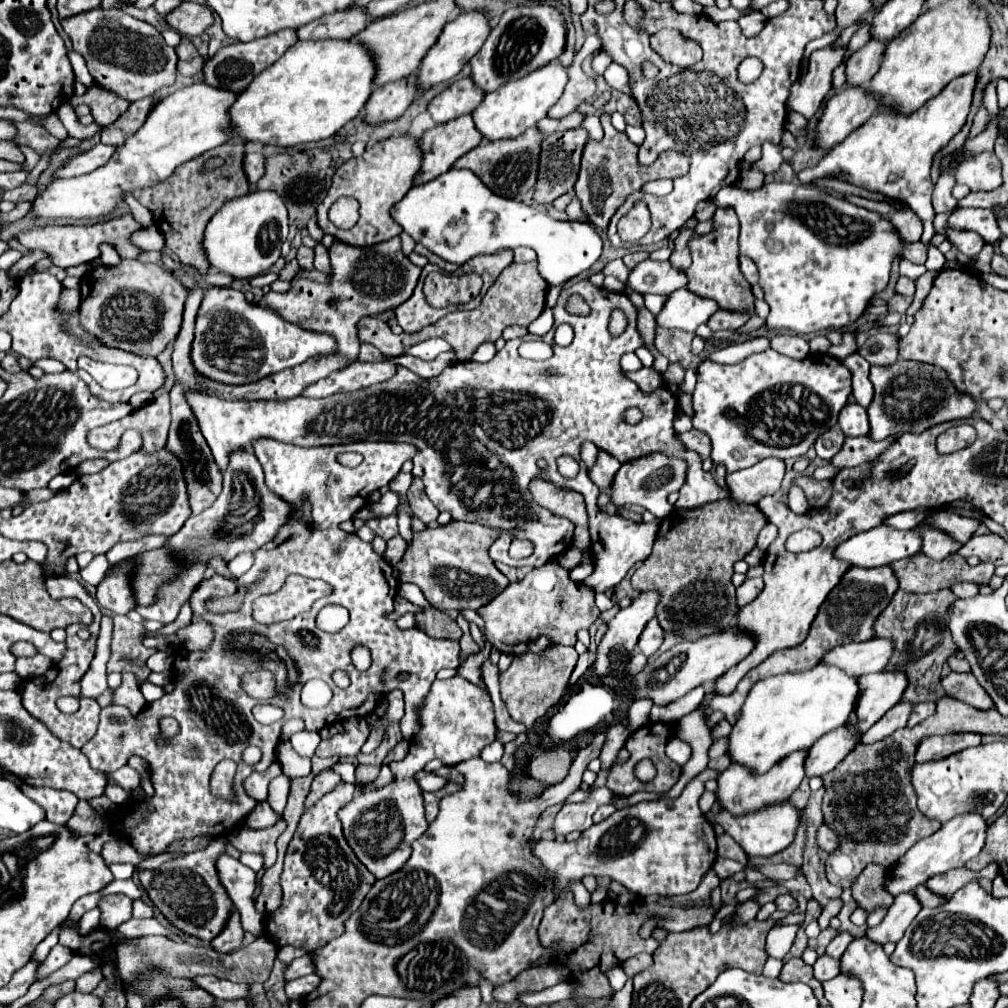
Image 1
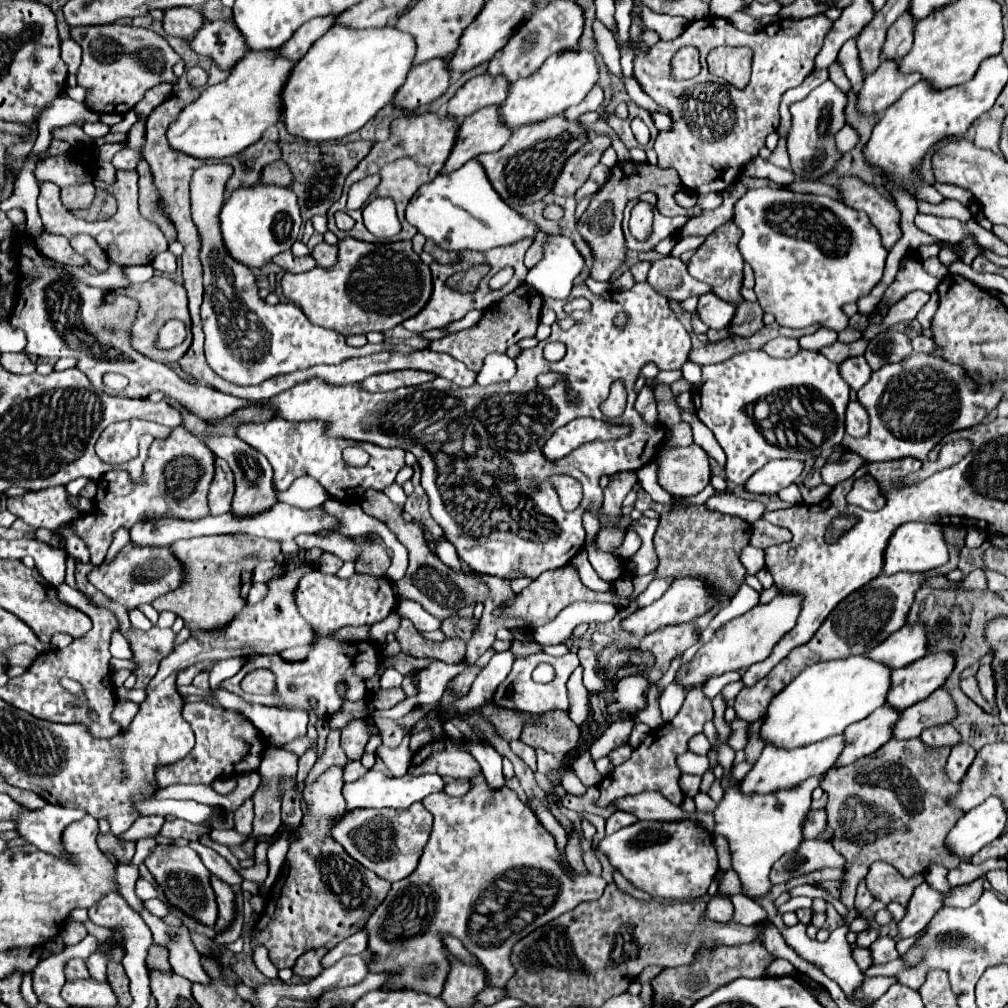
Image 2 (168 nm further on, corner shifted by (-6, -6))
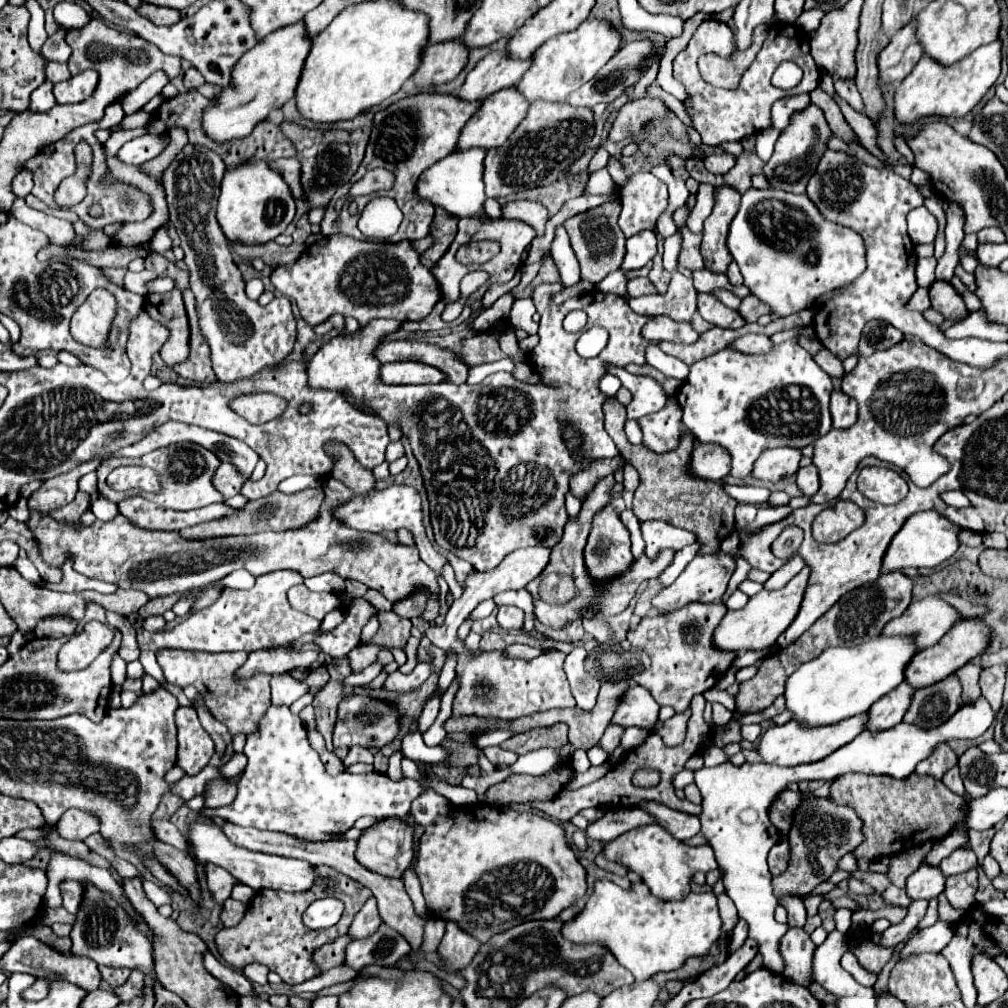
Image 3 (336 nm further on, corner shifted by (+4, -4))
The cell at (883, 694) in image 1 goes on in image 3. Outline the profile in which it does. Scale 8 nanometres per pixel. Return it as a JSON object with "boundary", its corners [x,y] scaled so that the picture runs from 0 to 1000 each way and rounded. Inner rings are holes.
{"boundary":[[[955,613],[928,641],[916,643],[912,649],[908,649],[908,653],[904,655],[904,659],[898,665],[898,677],[902,677],[906,683],[924,681],[924,679],[939,673],[941,669],[949,667],[953,661],[957,661],[965,653],[973,651],[979,645],[981,637],[983,637],[983,625],[975,615]]]}

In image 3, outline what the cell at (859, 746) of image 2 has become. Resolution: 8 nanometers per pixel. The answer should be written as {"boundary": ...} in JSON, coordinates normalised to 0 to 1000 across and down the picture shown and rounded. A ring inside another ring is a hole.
{"boundary":[[[900,677],[892,679],[884,688],[878,688],[868,696],[862,704],[862,724],[880,724],[888,718],[892,718],[898,710],[898,706],[904,700],[904,692],[908,688],[908,683]]]}

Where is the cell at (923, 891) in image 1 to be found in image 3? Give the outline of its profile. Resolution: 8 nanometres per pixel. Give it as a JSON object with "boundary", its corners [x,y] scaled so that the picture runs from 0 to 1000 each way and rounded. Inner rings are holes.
{"boundary":[[[969,861],[939,871],[938,889],[945,901],[963,903],[967,897],[967,885],[969,885]]]}

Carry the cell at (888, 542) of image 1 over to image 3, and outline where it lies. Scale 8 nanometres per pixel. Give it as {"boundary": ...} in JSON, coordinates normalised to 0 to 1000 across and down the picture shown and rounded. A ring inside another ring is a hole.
{"boundary":[[[912,508],[906,510],[898,522],[888,530],[882,540],[882,546],[876,554],[876,567],[888,567],[894,563],[928,563],[939,554],[943,554],[951,544],[953,522],[947,522],[932,508]]]}

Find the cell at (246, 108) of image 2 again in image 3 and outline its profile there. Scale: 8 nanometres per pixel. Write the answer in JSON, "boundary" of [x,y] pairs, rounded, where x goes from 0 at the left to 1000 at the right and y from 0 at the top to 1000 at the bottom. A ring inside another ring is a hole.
{"boundary":[[[303,20],[293,26],[281,26],[281,30],[273,30],[273,34],[265,34],[261,42],[255,42],[253,48],[243,52],[235,65],[229,71],[231,85],[223,87],[219,95],[213,97],[215,105],[203,109],[201,127],[207,137],[215,141],[243,137],[249,129],[267,115],[269,109],[279,107],[285,99],[293,95],[293,85],[299,77],[303,58],[309,50],[309,38],[303,28]]]}

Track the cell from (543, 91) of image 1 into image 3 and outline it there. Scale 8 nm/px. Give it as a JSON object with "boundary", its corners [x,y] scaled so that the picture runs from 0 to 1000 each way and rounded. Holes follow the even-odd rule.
{"boundary":[[[582,18],[572,30],[555,34],[555,38],[545,38],[531,54],[529,65],[521,71],[513,87],[525,101],[535,97],[543,101],[561,101],[568,89],[586,79],[614,50],[616,34],[600,18]]]}

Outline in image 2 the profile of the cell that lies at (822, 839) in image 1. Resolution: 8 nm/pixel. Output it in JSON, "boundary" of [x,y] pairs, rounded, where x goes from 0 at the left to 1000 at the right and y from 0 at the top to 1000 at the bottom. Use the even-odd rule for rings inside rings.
{"boundary":[[[805,804],[799,823],[797,823],[797,831],[799,833],[807,833],[807,831],[814,831],[814,827],[820,823],[820,808],[818,804]]]}

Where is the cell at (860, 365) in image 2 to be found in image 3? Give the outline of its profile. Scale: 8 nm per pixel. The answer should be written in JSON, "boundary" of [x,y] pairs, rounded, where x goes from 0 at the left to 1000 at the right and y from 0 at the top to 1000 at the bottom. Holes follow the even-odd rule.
{"boundary":[[[814,345],[809,353],[809,359],[824,373],[824,375],[836,375],[836,361],[822,349],[822,347],[818,347],[818,345]]]}

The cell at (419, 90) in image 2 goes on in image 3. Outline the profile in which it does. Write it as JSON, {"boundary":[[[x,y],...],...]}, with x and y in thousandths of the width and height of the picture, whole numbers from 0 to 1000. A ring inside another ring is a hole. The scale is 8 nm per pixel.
{"boundary":[[[457,38],[439,44],[438,42],[426,44],[420,52],[414,71],[410,73],[410,79],[414,85],[420,87],[445,81],[461,67],[463,56],[465,56],[465,48],[459,46]]]}

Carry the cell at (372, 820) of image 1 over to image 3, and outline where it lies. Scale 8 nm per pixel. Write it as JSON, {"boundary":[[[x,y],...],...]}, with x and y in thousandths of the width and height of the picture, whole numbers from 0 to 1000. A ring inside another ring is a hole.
{"boundary":[[[384,812],[358,829],[352,849],[368,865],[398,871],[410,851],[410,823],[398,812]]]}

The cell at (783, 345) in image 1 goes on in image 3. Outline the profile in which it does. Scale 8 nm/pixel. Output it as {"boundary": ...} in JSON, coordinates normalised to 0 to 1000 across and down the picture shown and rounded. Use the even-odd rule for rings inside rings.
{"boundary":[[[741,331],[725,339],[725,347],[733,347],[735,351],[759,351],[761,347],[765,347],[765,343],[765,337],[753,331]]]}

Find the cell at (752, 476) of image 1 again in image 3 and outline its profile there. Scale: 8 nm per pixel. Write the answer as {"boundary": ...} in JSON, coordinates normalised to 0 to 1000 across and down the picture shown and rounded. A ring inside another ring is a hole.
{"boundary":[[[777,442],[777,444],[769,444],[769,446],[759,446],[753,456],[747,462],[747,472],[751,476],[759,476],[759,478],[771,478],[775,474],[779,474],[781,470],[789,470],[789,466],[793,464],[793,456],[795,456],[795,446]]]}

